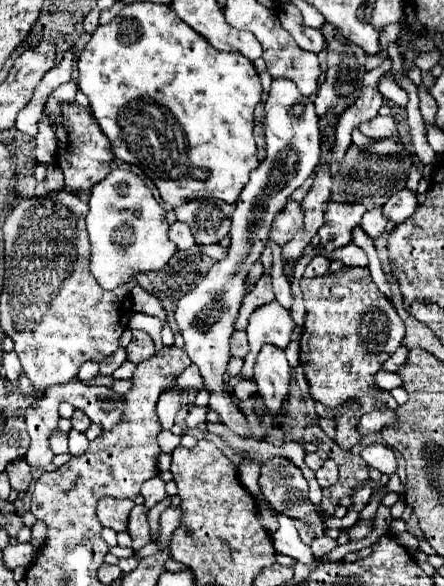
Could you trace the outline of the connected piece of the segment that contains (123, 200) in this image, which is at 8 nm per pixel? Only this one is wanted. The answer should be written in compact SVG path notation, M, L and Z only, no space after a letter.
M111 170L105 180L91 188L89 198L89 214L87 214L87 230L91 238L91 272L97 278L103 290L115 290L127 282L131 282L139 272L157 272L163 270L169 258L175 254L175 244L167 238L169 222L163 206L153 198L151 190L145 182L133 174L131 170Z

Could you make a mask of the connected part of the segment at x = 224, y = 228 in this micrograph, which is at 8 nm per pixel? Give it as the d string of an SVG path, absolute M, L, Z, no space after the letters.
M191 200L175 208L177 220L189 224L197 244L217 244L231 230L231 214L235 206L221 200Z

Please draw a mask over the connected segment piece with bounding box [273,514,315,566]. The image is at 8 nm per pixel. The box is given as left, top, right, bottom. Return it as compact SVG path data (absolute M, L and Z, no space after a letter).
M277 514L277 518L279 518L279 530L273 534L275 550L279 554L291 554L295 560L299 560L307 566L313 566L313 562L315 562L313 552L307 544L301 542L293 520L285 518L285 514Z

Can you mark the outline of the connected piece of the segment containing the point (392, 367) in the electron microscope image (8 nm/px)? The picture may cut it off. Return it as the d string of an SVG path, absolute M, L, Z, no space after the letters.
M399 348L399 350L389 358L389 362L385 364L385 370L387 370L387 372L399 372L399 368L403 366L405 360L407 360L407 350L405 350L405 348Z

